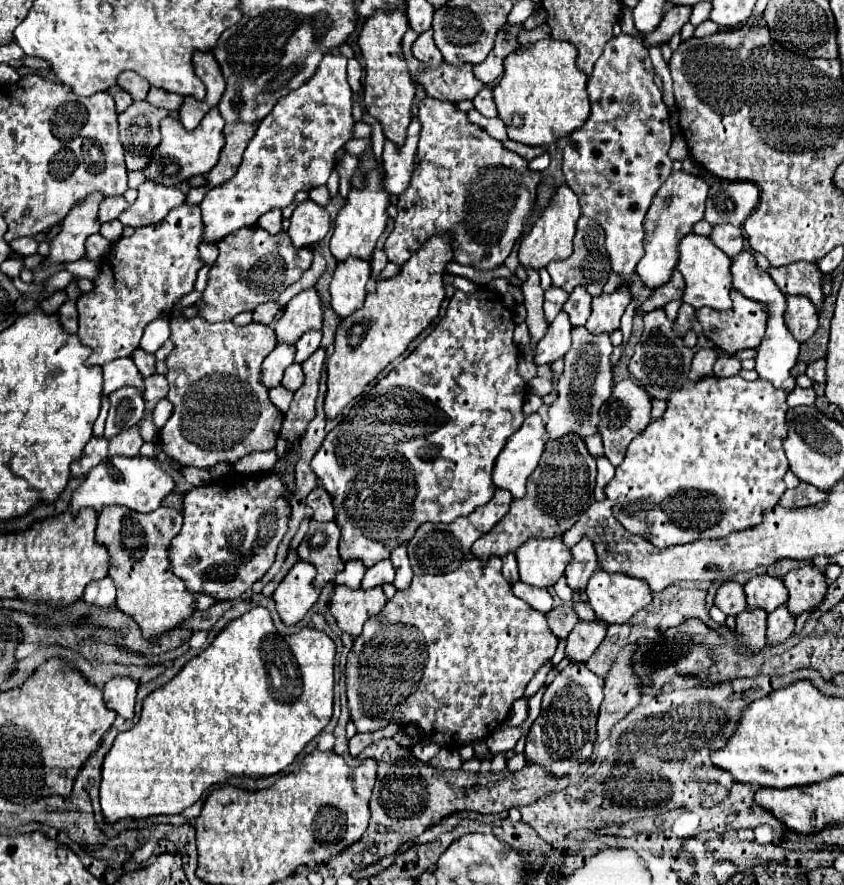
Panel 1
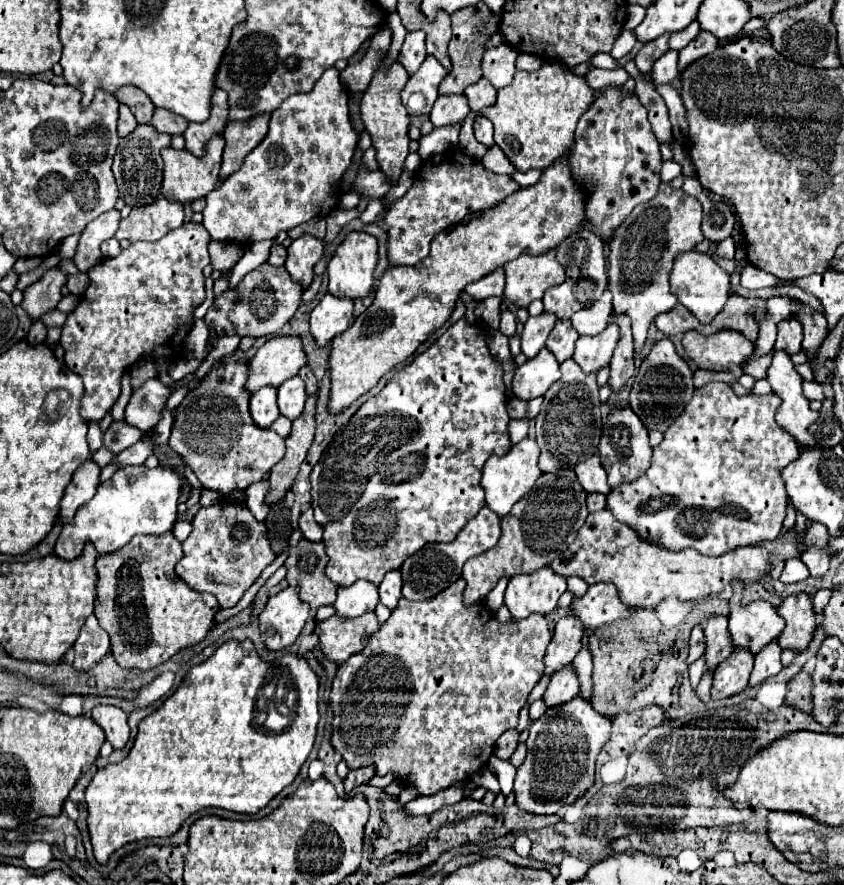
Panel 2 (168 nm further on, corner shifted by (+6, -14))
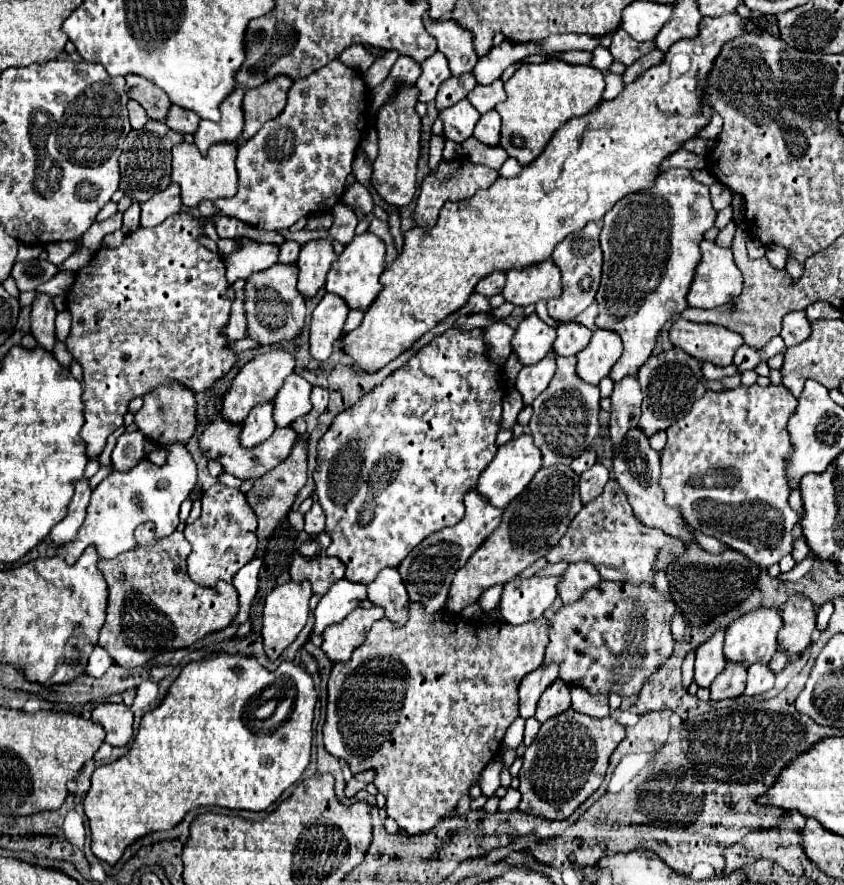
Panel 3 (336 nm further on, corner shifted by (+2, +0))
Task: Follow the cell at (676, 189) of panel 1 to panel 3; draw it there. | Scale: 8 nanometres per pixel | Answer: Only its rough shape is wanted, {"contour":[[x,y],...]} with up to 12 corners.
{"contour":[[668,169],[602,219],[598,329],[638,377],[686,307],[708,187]]}

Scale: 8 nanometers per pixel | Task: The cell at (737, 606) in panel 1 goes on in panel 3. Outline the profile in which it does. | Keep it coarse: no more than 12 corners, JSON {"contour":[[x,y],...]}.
{"contour":[[724,629],[696,649],[694,683],[710,687],[722,673]]}

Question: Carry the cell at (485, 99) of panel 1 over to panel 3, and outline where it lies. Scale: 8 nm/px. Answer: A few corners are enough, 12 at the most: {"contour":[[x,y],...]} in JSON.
{"contour":[[482,115],[474,137],[484,145],[500,143],[500,115]]}

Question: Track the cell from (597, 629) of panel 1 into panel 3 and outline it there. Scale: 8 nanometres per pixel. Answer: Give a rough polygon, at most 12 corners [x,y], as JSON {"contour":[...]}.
{"contour":[[556,681],[540,697],[534,717],[548,721],[570,709],[570,687]]}

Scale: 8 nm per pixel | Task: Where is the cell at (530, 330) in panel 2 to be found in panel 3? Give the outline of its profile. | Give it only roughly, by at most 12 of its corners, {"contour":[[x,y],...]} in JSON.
{"contour":[[536,313],[522,319],[512,353],[534,365],[550,353],[556,331]]}

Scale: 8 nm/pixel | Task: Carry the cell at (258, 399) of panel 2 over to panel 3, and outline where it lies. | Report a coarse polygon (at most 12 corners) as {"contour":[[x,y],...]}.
{"contour":[[272,403],[250,411],[240,445],[252,449],[276,429]]}

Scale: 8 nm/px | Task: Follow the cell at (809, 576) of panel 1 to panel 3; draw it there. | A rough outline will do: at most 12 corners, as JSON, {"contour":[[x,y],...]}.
{"contour":[[788,597],[778,649],[802,655],[816,627],[808,597]]}

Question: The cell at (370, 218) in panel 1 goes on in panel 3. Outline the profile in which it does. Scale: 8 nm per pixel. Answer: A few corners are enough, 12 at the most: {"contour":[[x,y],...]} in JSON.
{"contour":[[356,235],[328,273],[326,291],[366,311],[382,289],[386,247]]}

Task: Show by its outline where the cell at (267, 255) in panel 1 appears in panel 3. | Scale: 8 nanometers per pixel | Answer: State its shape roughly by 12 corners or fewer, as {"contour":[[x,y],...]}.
{"contour":[[274,265],[246,281],[248,333],[264,345],[304,327],[298,269]]}

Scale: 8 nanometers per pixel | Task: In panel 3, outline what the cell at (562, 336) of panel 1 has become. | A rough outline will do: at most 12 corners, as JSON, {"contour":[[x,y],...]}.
{"contour":[[552,355],[524,367],[516,389],[524,405],[548,387],[556,373]]}

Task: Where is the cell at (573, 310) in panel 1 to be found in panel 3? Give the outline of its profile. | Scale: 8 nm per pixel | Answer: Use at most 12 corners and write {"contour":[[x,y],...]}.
{"contour":[[574,321],[560,323],[554,351],[578,355],[592,337]]}

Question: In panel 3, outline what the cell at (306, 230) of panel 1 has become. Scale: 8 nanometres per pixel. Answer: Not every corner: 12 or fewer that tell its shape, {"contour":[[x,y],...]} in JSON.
{"contour":[[328,239],[308,241],[298,257],[298,291],[312,299],[338,255]]}

